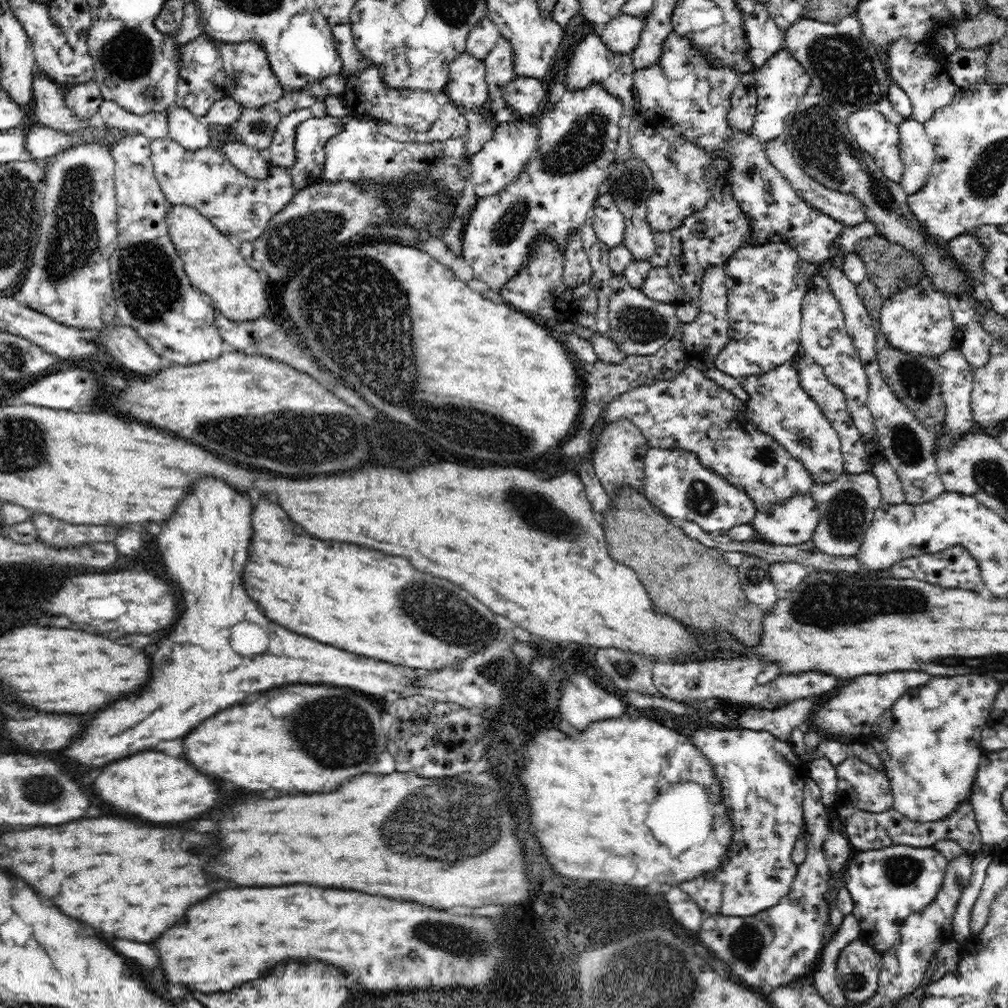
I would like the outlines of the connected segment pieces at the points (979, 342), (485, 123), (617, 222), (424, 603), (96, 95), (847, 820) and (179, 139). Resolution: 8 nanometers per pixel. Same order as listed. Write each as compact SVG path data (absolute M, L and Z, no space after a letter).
M962 298L954 305L953 321L958 330L955 345L965 360L975 369L986 366L990 360L990 348L997 339L976 324L976 310L968 299Z
M455 104L456 111L467 120L468 134L466 138L466 156L462 165L459 167L467 167L469 158L476 154L484 144L488 143L493 138L494 126L490 124L490 119L483 117L477 112L471 111L469 108Z
M600 196L590 217L593 220L595 236L608 249L620 243L621 235L625 232L625 218L612 198Z
M260 500L254 506L252 530L254 534L250 542L250 560L244 570L244 586L268 618L296 634L304 634L360 656L429 672L470 658L486 648L494 640L494 634L498 634L496 614L492 614L484 604L448 580L418 572L402 556L386 556L378 550L374 552L346 542L326 544L306 534L278 504L268 500Z
M94 80L76 83L65 92L66 106L72 110L73 118L76 120L97 119L103 99L99 86Z
M968 802L960 804L958 810L951 818L946 820L936 820L929 822L916 822L909 820L896 809L890 808L882 813L868 813L858 810L849 805L843 806L839 804L835 808L836 814L842 818L843 834L850 841L856 852L874 850L888 847L890 845L906 845L914 848L932 848L939 841L952 840L957 843L964 852L974 854L982 846L982 836L978 831L978 823L976 823L976 814L972 805Z
M176 104L166 108L166 113L170 139L189 151L200 150L210 144L209 128L203 119Z

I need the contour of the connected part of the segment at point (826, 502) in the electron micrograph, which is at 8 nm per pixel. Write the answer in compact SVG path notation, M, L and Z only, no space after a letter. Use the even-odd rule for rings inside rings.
M871 472L864 474L845 473L828 484L814 483L810 486L810 496L817 502L820 520L811 541L829 555L855 556L864 542L864 537L870 528L874 512L883 502L880 494L878 477Z

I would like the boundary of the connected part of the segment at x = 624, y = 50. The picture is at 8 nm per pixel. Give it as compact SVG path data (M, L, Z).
M620 13L599 27L598 34L608 50L627 55L638 46L644 28L644 18Z

